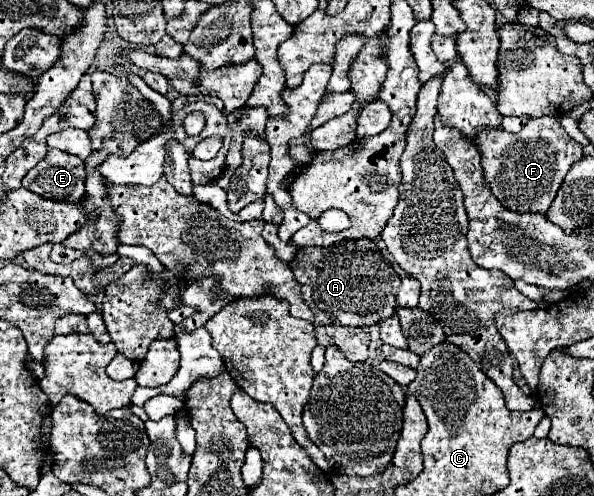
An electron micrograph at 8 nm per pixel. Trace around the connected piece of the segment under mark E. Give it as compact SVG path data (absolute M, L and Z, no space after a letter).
M49 149L47 157L23 177L23 187L57 201L81 201L85 195L85 163L59 149Z

